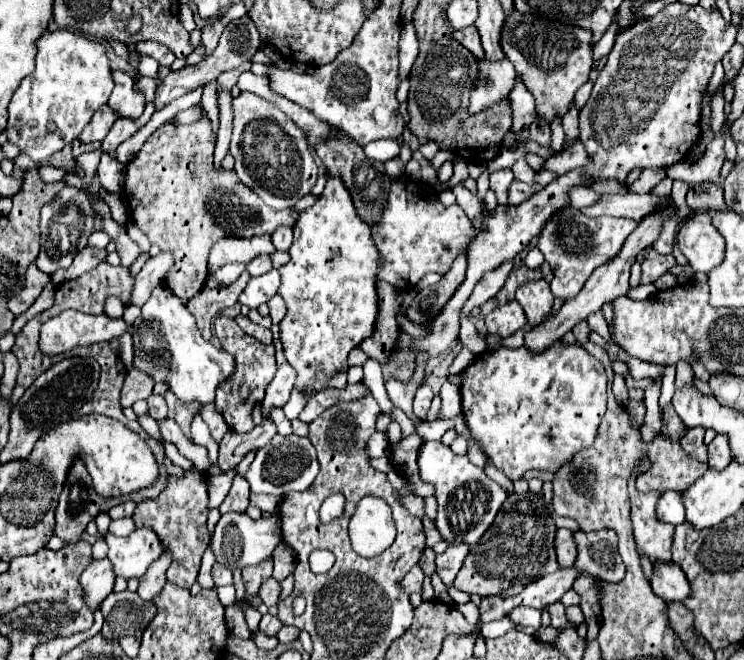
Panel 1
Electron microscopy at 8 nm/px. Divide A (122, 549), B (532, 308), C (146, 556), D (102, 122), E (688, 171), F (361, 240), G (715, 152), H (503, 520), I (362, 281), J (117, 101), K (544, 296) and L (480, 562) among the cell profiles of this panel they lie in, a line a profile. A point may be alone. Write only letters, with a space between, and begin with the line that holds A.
A C
B K
D
E G
F I
H L
J

